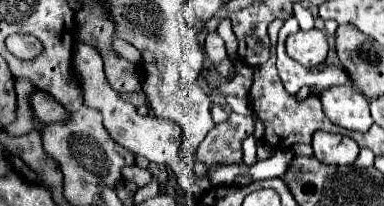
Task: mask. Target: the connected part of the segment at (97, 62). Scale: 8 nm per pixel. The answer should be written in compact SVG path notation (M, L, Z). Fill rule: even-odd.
M77 44L75 52L73 52L73 68L75 68L77 76L81 78L81 86L85 92L85 104L101 110L103 124L105 124L107 132L111 134L111 138L117 144L121 144L123 148L145 156L149 162L165 164L167 168L171 168L177 174L179 186L185 190L187 184L191 184L191 176L189 176L189 168L183 168L183 160L179 156L179 146L181 146L179 124L175 124L173 120L159 120L157 116L151 116L151 114L141 116L141 114L137 114L133 104L117 98L117 92L107 84L103 60L101 60L99 52L95 52L95 48L91 48L87 44Z

